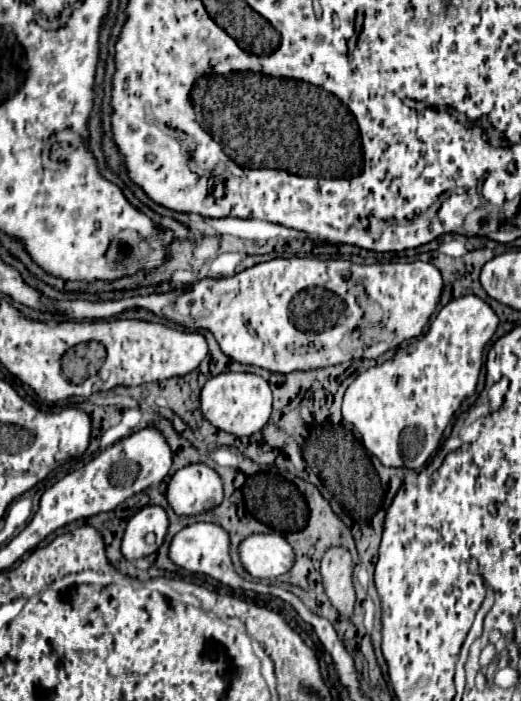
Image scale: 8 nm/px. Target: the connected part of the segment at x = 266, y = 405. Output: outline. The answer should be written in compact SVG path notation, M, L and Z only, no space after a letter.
M220 373L210 377L200 393L200 407L204 417L218 429L232 433L236 437L258 433L272 411L272 391L268 381L256 373Z

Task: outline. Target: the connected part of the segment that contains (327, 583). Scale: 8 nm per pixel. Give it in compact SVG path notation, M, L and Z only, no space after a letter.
M334 545L328 547L320 563L320 573L324 581L324 591L338 611L340 617L350 619L354 613L356 593L354 593L354 581L352 581L354 561L346 547Z

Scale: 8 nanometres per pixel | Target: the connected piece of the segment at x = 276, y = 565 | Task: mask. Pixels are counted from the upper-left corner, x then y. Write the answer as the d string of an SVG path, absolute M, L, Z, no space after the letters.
M252 533L238 545L244 569L256 579L276 579L294 563L294 551L280 533Z

